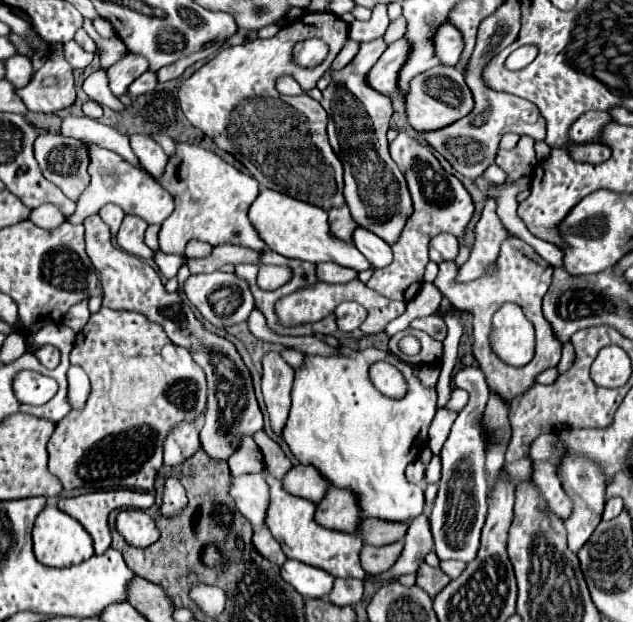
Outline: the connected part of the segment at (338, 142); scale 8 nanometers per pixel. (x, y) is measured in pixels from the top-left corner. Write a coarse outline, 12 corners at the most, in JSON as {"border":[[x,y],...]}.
{"border":[[383,37],[331,73],[321,105],[359,227],[393,245],[413,201],[389,157]]}

